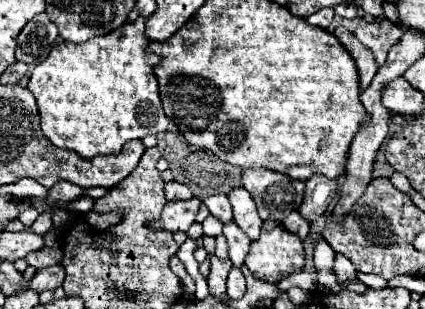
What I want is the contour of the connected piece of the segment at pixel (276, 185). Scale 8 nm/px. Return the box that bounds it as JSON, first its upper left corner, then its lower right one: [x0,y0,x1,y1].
[241,169,305,223]

